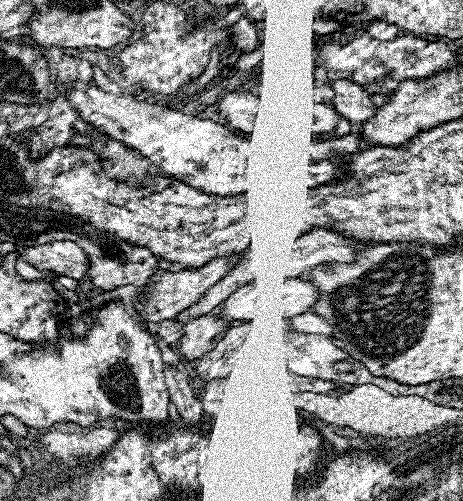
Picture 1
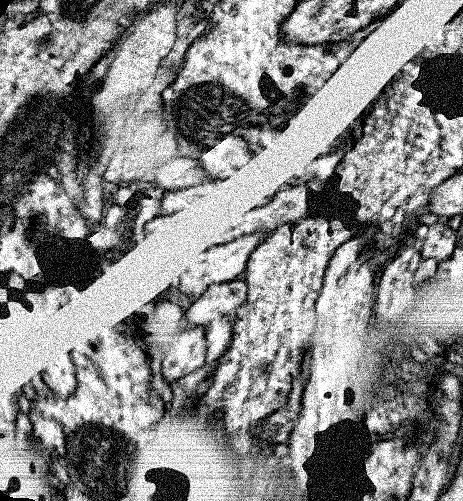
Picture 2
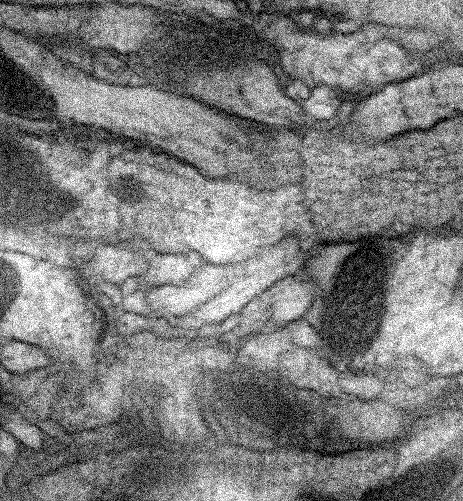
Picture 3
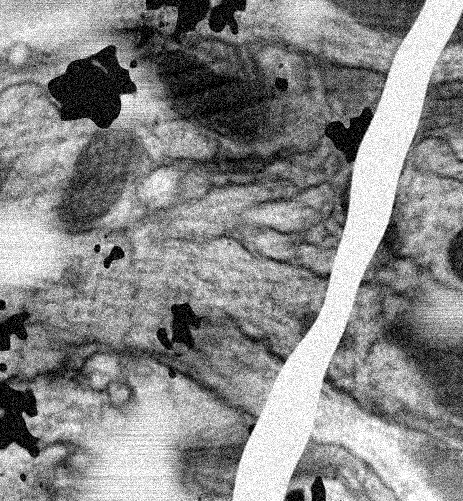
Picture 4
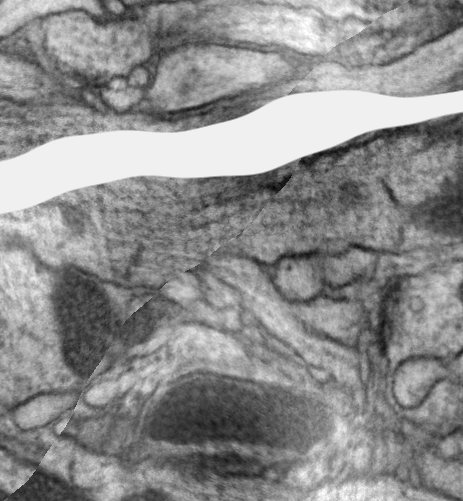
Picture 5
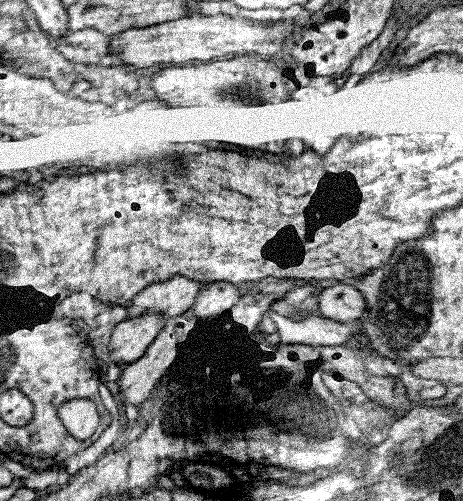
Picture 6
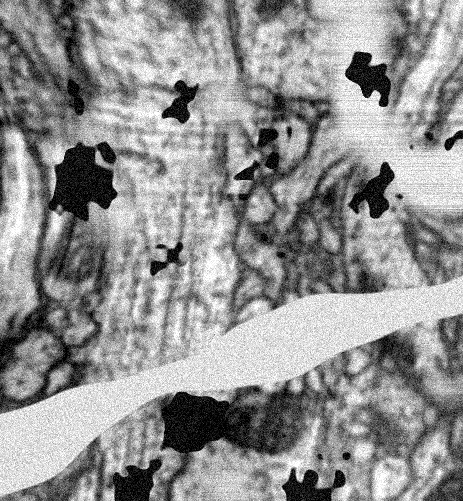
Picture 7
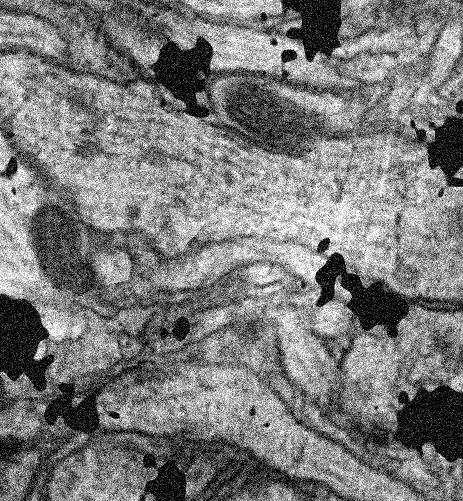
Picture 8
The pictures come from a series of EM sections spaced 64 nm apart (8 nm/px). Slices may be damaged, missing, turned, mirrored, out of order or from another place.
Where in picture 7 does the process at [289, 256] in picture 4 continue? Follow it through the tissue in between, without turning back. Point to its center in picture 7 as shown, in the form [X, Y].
[260, 208]

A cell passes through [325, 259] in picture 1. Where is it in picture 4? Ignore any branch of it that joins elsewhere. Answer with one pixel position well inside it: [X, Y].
[197, 221]

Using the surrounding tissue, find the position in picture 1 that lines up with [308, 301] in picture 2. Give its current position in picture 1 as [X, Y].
[180, 197]

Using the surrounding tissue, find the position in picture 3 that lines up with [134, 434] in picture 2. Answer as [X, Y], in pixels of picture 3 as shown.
[18, 276]

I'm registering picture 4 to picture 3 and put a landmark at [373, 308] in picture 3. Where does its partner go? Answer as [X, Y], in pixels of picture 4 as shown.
[90, 164]

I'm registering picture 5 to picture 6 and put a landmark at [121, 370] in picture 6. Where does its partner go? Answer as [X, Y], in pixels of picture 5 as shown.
[361, 348]

